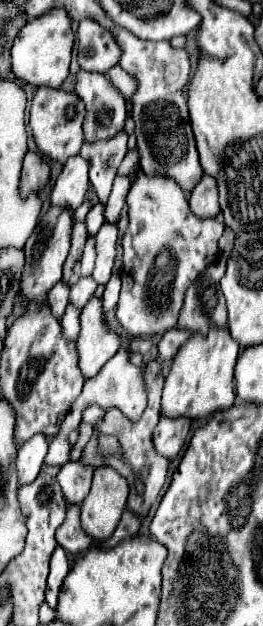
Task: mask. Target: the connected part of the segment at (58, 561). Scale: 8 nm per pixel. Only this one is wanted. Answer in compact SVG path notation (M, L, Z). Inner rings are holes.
M58 546L50 560L50 574L48 574L48 588L46 588L46 602L52 608L56 608L58 592L60 592L60 586L68 574L68 570L70 570L70 564L68 564L66 550L62 546Z

